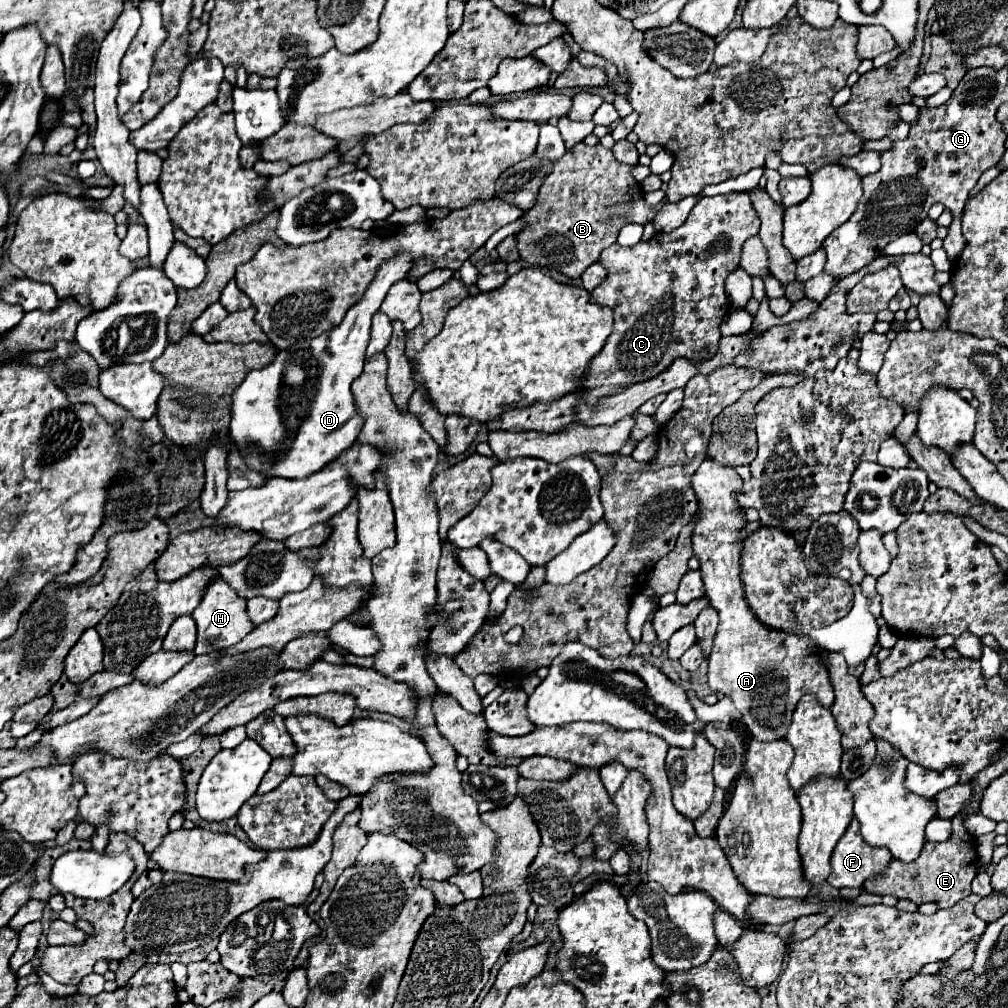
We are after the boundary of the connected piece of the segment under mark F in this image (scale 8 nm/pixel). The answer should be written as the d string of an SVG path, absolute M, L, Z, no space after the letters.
M852 819L846 833L832 851L832 873L826 881L836 889L862 887L870 875L884 871L890 859L892 855L886 847L872 847L864 841L860 835L860 823Z

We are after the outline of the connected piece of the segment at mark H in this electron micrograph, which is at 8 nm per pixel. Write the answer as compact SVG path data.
M214 579L206 593L202 603L196 607L196 611L192 613L196 627L198 627L198 641L194 647L196 655L204 655L204 653L212 653L212 651L222 651L228 649L236 643L240 643L256 625L248 619L246 613L246 599L240 597L224 579Z

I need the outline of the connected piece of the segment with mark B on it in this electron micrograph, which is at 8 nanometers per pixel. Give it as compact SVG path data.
M580 143L554 163L552 175L540 187L536 207L522 219L528 221L528 227L516 235L520 257L534 267L556 269L576 279L598 261L600 251L616 243L624 225L644 225L654 219L654 211L646 207L644 193L632 177L632 167L616 161L614 153L600 143L596 147Z

